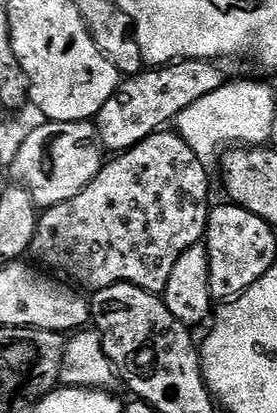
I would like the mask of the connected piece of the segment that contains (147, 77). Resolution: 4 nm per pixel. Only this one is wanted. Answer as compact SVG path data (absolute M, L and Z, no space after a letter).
M179 60L174 64L144 69L120 81L114 96L105 100L101 112L93 119L100 147L107 152L131 150L150 134L174 123L189 104L197 104L201 96L209 96L209 92L217 92L217 88L223 86L225 75L219 66L222 65L215 60Z

